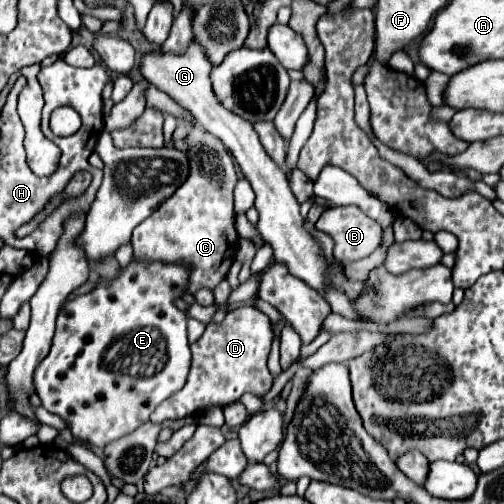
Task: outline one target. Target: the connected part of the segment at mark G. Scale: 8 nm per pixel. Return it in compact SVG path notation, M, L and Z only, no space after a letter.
M192 40L188 44L188 50L184 54L168 54L162 50L152 50L152 52L142 54L142 60L140 60L140 74L144 76L144 80L154 84L158 90L166 92L180 106L188 108L192 112L192 116L196 118L196 122L200 122L200 126L208 134L222 140L224 146L230 150L230 154L234 156L234 162L240 166L244 178L250 182L250 186L256 194L254 206L260 214L258 232L272 246L274 260L284 264L292 276L304 280L316 292L324 294L326 288L336 288L336 290L344 292L350 302L354 302L364 292L364 282L348 280L344 276L344 264L328 262L324 258L318 240L310 234L310 230L304 230L304 218L300 216L300 206L288 186L288 180L286 180L282 168L278 168L270 160L270 156L264 152L252 124L248 120L236 116L234 112L228 112L216 100L216 96L210 88L210 80L208 80L210 70L212 70L212 64L210 64L208 56L204 54L204 50L200 48L200 44L196 44L196 40Z

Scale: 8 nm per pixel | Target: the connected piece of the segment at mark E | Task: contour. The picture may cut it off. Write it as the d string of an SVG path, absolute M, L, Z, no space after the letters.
M132 262L120 268L116 278L92 276L94 290L66 302L56 320L56 334L48 356L36 366L34 388L42 406L62 416L70 424L76 438L104 448L108 442L134 432L140 424L148 422L154 408L176 394L184 384L190 370L190 346L186 336L188 316L174 306L174 300L188 290L186 264L160 264L160 262Z

